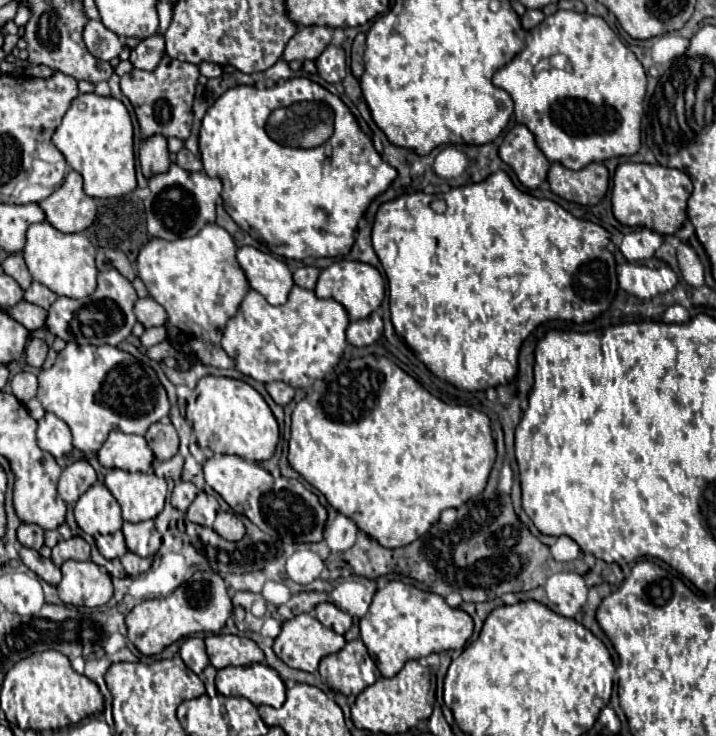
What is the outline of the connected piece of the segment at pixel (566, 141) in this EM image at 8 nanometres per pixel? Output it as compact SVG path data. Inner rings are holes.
M558 10L556 14L546 16L536 28L532 28L528 40L536 40L536 50L534 46L526 46L518 56L514 56L510 64L494 74L492 82L512 96L516 122L528 126L530 132L534 132L536 144L546 154L546 158L552 162L560 162L570 170L580 170L590 162L636 154L640 150L640 122L644 116L642 102L646 94L646 74L640 60L620 42L610 26L600 16ZM552 54L566 54L570 58L572 72L550 68L542 70L538 76L532 74L534 64L540 58Z

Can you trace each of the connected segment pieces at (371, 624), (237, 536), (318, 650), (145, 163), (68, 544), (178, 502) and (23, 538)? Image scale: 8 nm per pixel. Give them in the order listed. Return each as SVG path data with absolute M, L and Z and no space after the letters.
M396 580L376 590L370 610L360 620L360 636L368 654L386 678L398 674L408 660L422 660L432 652L462 650L472 636L472 630L474 622L464 610L448 606L446 600L434 592L424 592Z
M224 510L218 512L218 516L216 516L216 520L214 520L214 530L216 530L224 540L230 540L230 542L238 542L238 540L242 540L242 536L246 534L242 520L240 520L236 514L224 512Z
M300 614L300 616L296 616L296 618L282 624L282 630L274 640L274 652L290 668L298 668L298 670L304 670L304 672L316 672L320 660L328 654L334 654L334 652L342 650L344 644L346 644L344 636L334 634L334 630L330 630L330 628L324 628L310 614Z
M152 136L148 138L138 152L140 160L140 170L142 174L150 180L154 174L164 174L170 168L170 152L166 148L166 138L164 136Z
M80 536L58 542L52 548L52 562L62 566L66 560L90 560L90 544Z
M178 482L178 484L174 486L174 490L172 490L170 502L172 502L172 506L174 506L176 510L186 512L188 506L192 504L192 500L196 498L196 494L198 494L198 488L196 488L192 482Z
M20 524L18 542L26 548L40 550L44 546L44 530L38 524Z

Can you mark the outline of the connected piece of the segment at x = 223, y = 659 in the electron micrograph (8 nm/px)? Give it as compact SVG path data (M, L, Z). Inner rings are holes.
M212 634L206 638L206 650L210 656L210 664L218 670L226 666L248 666L254 662L266 662L264 652L250 638Z

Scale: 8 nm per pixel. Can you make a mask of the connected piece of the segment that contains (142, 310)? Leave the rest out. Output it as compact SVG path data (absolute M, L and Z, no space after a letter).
M140 298L134 306L134 312L138 322L144 324L144 328L166 324L166 310L152 298Z

